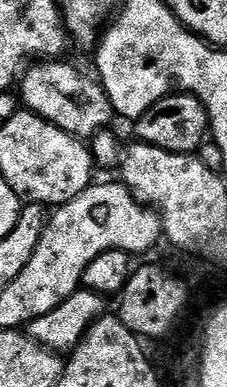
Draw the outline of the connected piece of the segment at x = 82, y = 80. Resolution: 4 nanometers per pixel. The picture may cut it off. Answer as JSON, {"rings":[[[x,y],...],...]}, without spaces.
{"rings":[[[57,58],[34,63],[20,77],[21,100],[25,103],[22,105],[36,116],[41,116],[45,120],[50,120],[55,126],[59,126],[59,130],[88,141],[112,125],[109,123],[115,120],[113,103],[109,101],[109,95],[105,93],[105,87],[102,86],[100,79],[92,75],[89,77],[73,64],[61,63],[65,62]]]}

